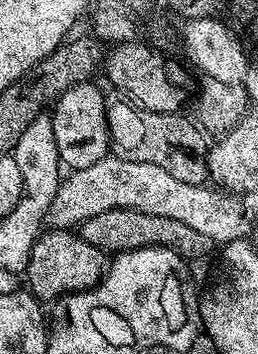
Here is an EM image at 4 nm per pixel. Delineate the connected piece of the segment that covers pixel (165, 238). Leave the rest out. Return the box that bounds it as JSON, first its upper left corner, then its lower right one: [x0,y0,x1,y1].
[78,209,214,261]

